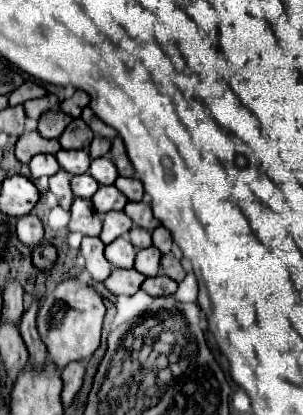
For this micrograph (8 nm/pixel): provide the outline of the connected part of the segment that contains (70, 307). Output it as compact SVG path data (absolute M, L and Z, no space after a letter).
M78 278L62 280L56 290L44 298L44 304L38 310L38 332L42 334L48 354L58 368L64 368L68 362L78 358L90 358L100 346L100 328L104 318L104 302L100 294L82 284Z

